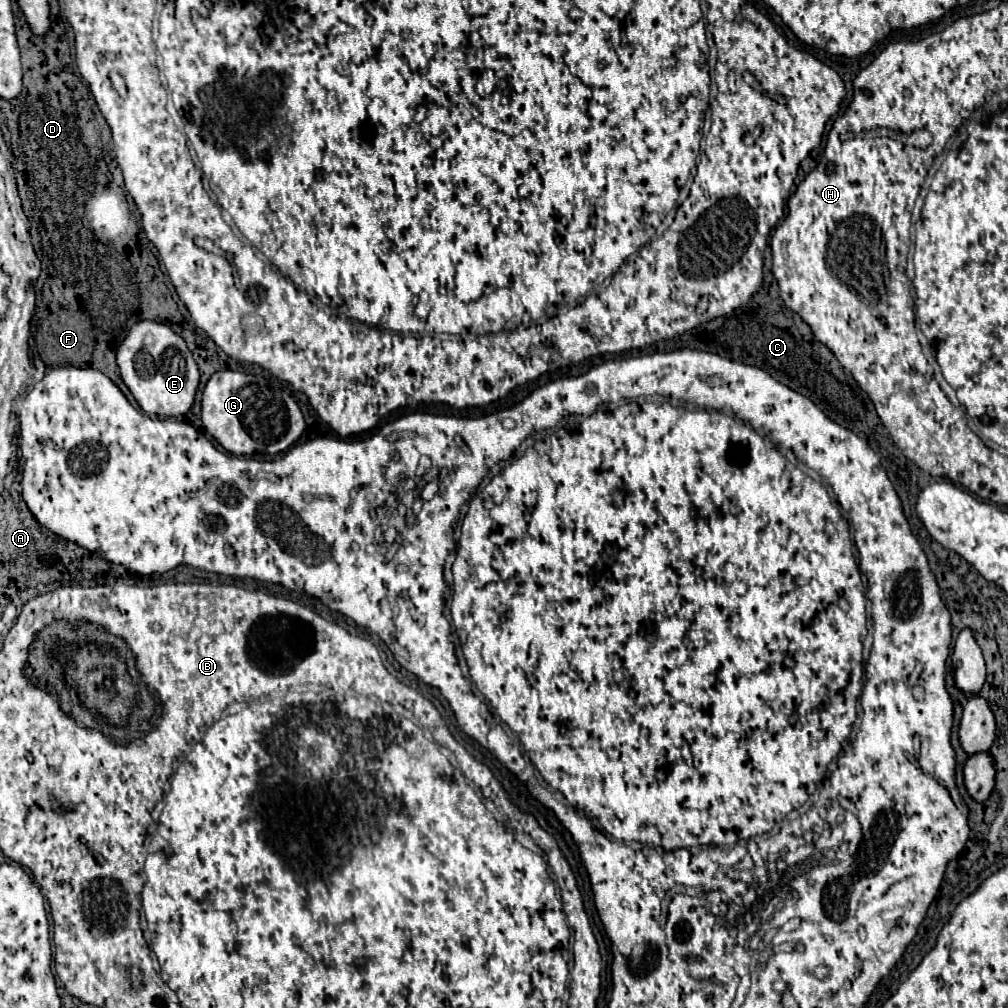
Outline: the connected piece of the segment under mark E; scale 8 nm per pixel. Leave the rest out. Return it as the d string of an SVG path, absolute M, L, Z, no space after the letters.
M151 320L137 322L117 350L117 364L125 386L149 416L175 418L191 410L199 386L199 370L185 340L169 326Z

